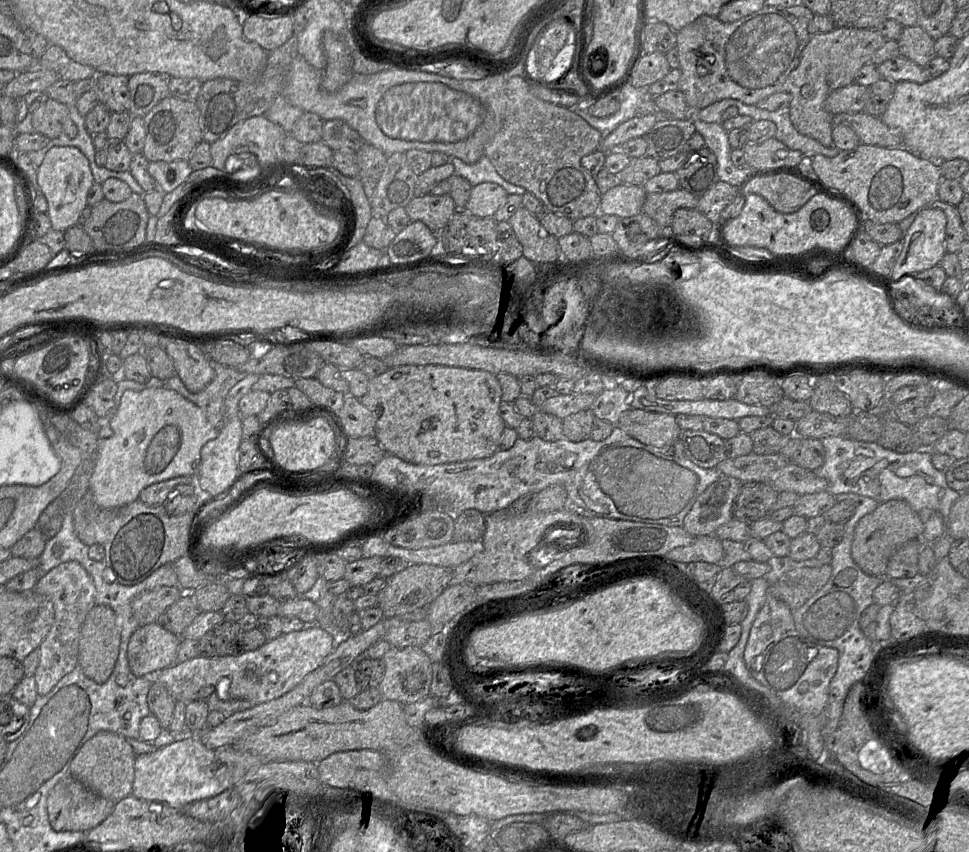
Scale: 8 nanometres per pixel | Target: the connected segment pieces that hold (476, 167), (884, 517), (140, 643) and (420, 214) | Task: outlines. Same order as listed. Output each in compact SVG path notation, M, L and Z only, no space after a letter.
M484 155L474 164L467 164L459 158L453 158L452 164L455 167L454 175L465 178L472 187L481 183L492 182L504 188L509 195L523 196L527 192L523 187L511 184L502 178L491 161Z
M893 499L879 503L874 511L863 516L854 529L851 556L868 575L885 576L889 558L903 544L922 537L924 524L907 502Z
M158 622L139 626L128 644L128 662L136 676L154 676L176 663L181 637Z
M429 193L415 197L405 210L412 222L421 221L439 234L456 212L456 206L450 194L436 196Z

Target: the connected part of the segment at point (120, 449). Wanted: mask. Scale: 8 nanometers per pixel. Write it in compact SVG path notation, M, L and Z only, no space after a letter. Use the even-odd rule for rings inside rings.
M165 387L126 390L110 426L113 435L105 439L98 438L98 459L89 483L96 504L105 509L127 505L139 499L141 491L147 486L175 477L194 476L196 484L201 449L218 436L218 429L208 421L200 407L175 390Z

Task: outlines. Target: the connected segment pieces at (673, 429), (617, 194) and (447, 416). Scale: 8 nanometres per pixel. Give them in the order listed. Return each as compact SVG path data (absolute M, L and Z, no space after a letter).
M642 409L622 412L617 426L630 437L657 449L670 446L682 431L675 415Z
M619 183L601 197L599 213L628 218L643 212L646 200L643 186Z
M401 365L388 368L384 373L370 378L366 394L359 399L367 408L377 413L374 436L387 454L395 455L404 461L418 465L437 465L492 456L499 448L500 439L506 425L500 415L502 389L495 374L485 370L451 367L443 365Z

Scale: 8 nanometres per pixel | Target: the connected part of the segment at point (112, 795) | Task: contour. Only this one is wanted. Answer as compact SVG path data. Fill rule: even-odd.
M101 730L86 741L70 764L70 775L94 793L113 802L132 793L136 754L127 738L108 730Z

